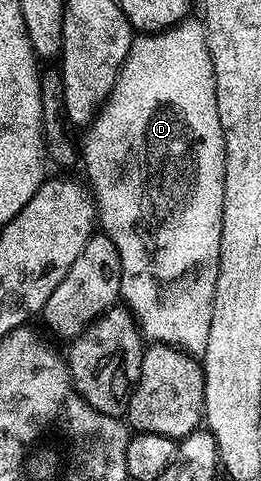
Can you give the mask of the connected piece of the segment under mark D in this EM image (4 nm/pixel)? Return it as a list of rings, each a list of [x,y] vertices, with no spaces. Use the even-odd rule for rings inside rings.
[[[186,18],[167,31],[141,33],[134,38],[131,49],[121,66],[119,77],[111,89],[108,101],[101,106],[97,118],[89,125],[85,133],[87,134],[85,137],[85,171],[89,174],[87,183],[97,204],[100,230],[108,234],[121,262],[120,298],[129,314],[133,316],[142,336],[154,344],[184,349],[190,356],[197,357],[204,352],[207,345],[215,285],[219,277],[219,233],[223,225],[223,197],[225,196],[225,134],[217,112],[215,73],[205,36],[205,25],[200,18],[193,18]]]

